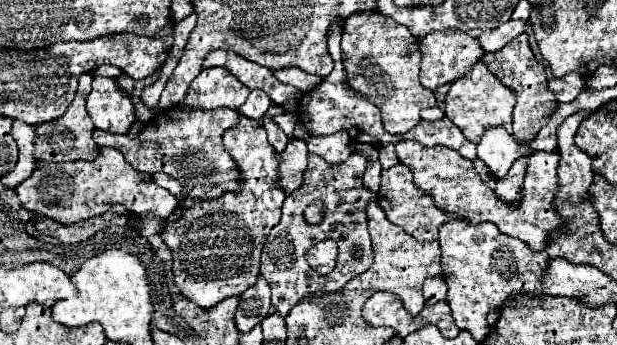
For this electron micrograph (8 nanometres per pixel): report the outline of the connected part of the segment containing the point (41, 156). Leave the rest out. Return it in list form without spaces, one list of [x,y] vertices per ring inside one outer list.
[[[91,73],[79,77],[79,89],[77,89],[77,95],[73,99],[73,103],[69,105],[69,109],[55,121],[49,121],[49,123],[43,123],[37,127],[37,137],[35,137],[35,159],[39,163],[39,167],[45,167],[49,163],[65,163],[65,161],[93,161],[97,155],[99,155],[99,147],[95,145],[93,141],[93,123],[91,123],[91,117],[87,115],[87,109],[85,109],[85,99],[91,91]]]

